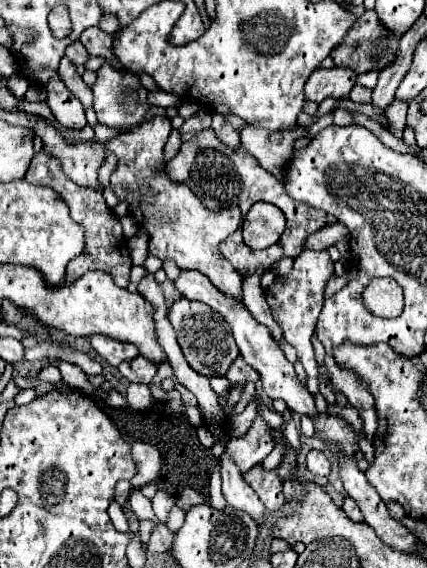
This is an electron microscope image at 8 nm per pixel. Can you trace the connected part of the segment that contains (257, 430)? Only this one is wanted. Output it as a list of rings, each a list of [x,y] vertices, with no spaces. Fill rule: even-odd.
[[[255,417],[253,425],[243,437],[231,437],[225,445],[229,457],[239,467],[241,473],[247,473],[253,465],[261,463],[273,449],[273,429],[263,417]]]

